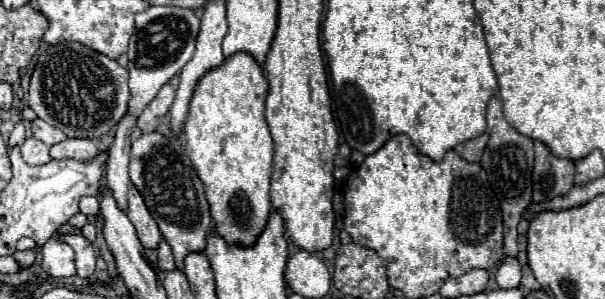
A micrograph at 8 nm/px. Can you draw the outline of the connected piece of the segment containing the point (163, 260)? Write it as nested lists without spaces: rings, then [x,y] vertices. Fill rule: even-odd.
[[[161,241],[159,247],[157,247],[157,251],[159,251],[157,269],[161,269],[161,271],[173,271],[175,269],[175,261],[173,261],[173,255],[171,255],[169,245],[165,241]]]

